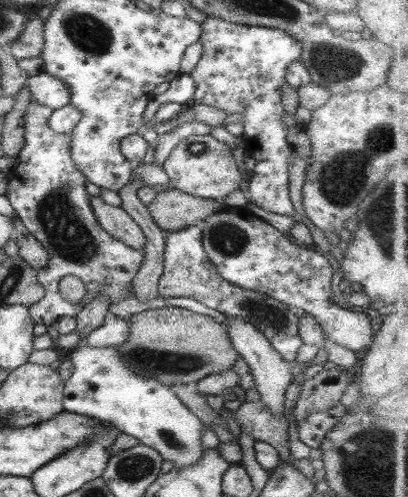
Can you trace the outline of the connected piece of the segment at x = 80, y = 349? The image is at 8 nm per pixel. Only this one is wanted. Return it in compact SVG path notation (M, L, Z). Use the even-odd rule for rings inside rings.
M79 345L71 352L71 376L64 381L62 408L75 415L85 415L113 425L120 433L137 439L171 461L175 470L189 467L201 459L201 421L191 414L169 386L157 383L153 376L141 377L125 367L117 346L87 347Z

